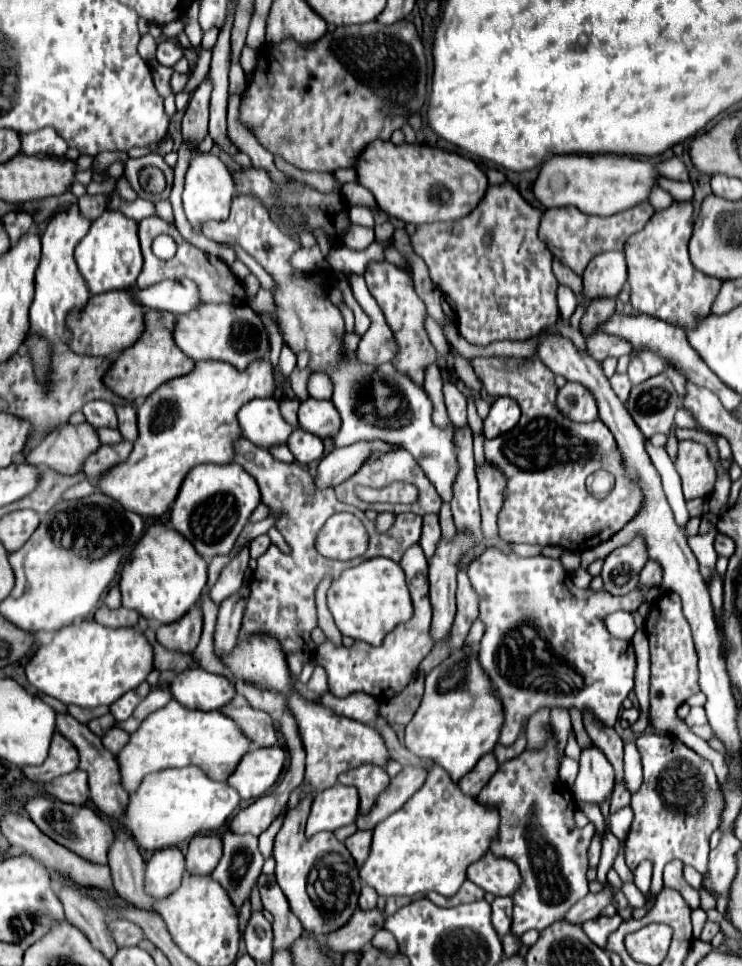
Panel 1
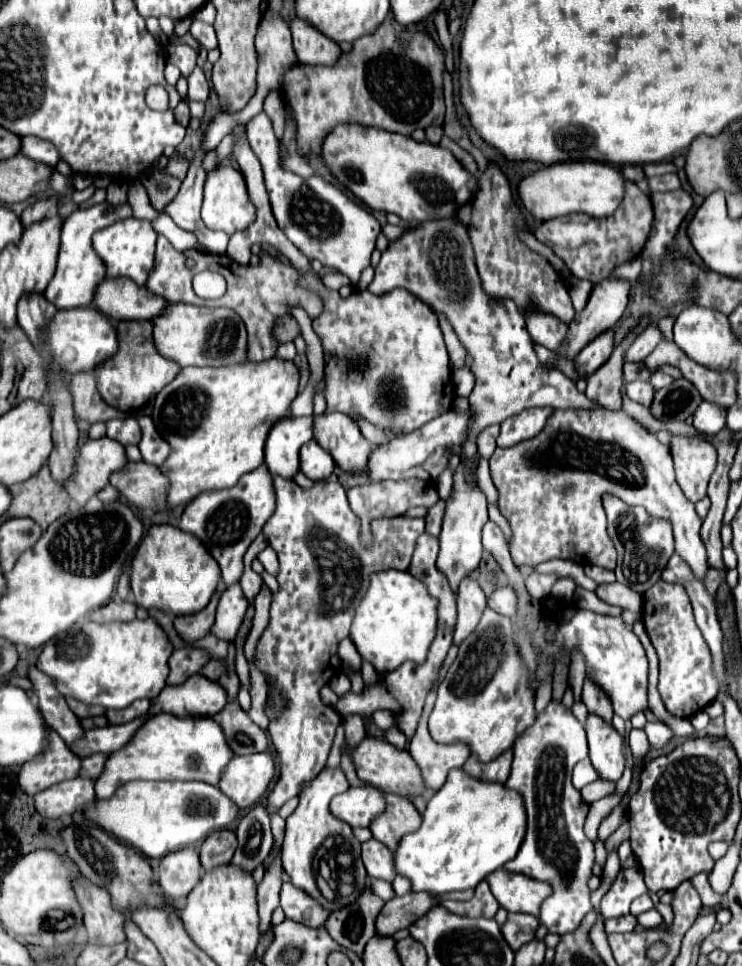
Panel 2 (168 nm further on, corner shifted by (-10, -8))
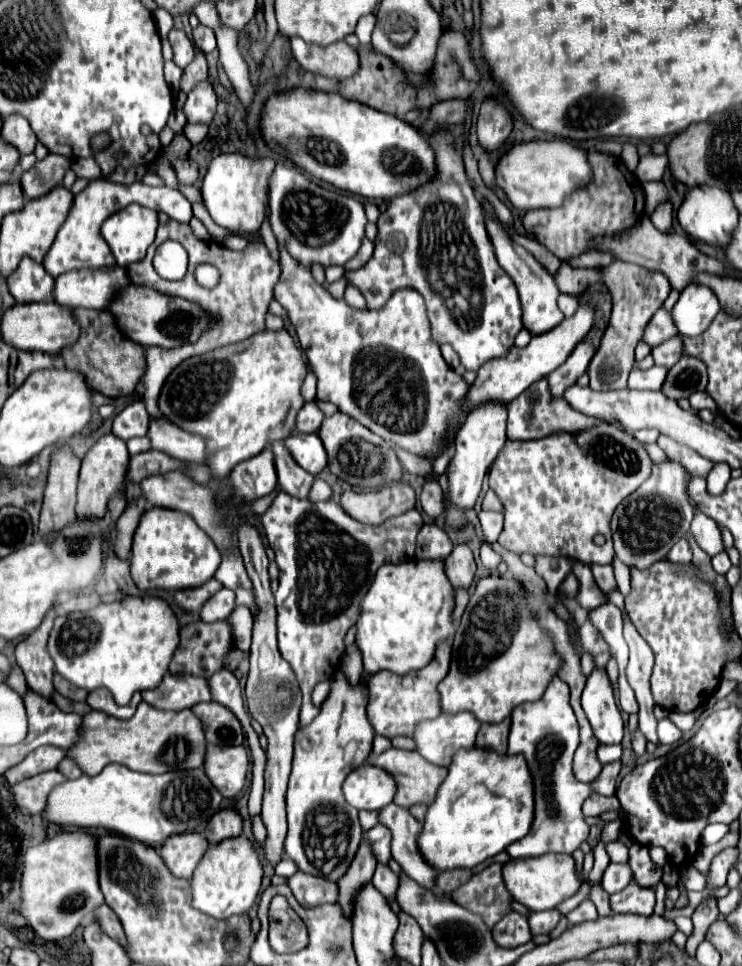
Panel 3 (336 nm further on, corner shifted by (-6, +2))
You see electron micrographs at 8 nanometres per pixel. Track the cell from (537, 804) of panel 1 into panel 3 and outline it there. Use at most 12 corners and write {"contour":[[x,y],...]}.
{"contour":[[569,686],[511,712],[509,754],[535,778],[535,820],[513,858],[573,854],[581,806],[615,786],[573,776],[579,724]]}

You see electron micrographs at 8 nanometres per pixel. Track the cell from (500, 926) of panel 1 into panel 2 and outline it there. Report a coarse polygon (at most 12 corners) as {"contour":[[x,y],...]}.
{"contour":[[511,912],[501,932],[513,950],[535,938],[539,922]]}

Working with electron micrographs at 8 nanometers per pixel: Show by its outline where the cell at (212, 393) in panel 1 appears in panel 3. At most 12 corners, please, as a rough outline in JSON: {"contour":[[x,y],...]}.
{"contour":[[289,332],[181,362],[169,422],[225,478],[293,432],[309,366]]}

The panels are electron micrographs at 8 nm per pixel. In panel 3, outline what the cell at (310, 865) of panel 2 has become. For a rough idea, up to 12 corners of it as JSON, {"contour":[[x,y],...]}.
{"contour":[[343,672],[297,730],[285,852],[339,880],[363,830],[345,776],[367,762],[369,690]]}

